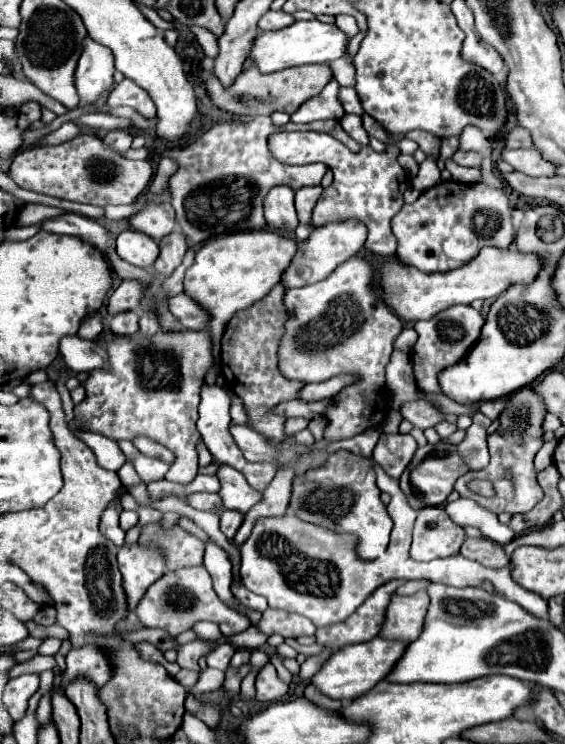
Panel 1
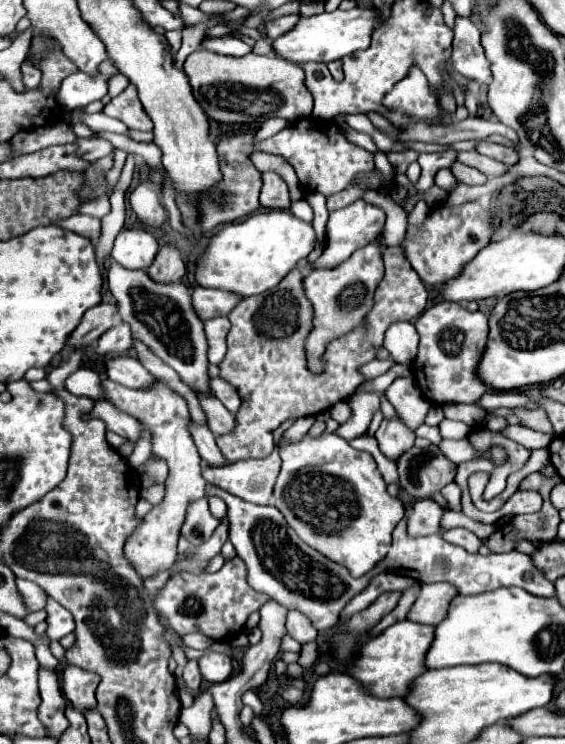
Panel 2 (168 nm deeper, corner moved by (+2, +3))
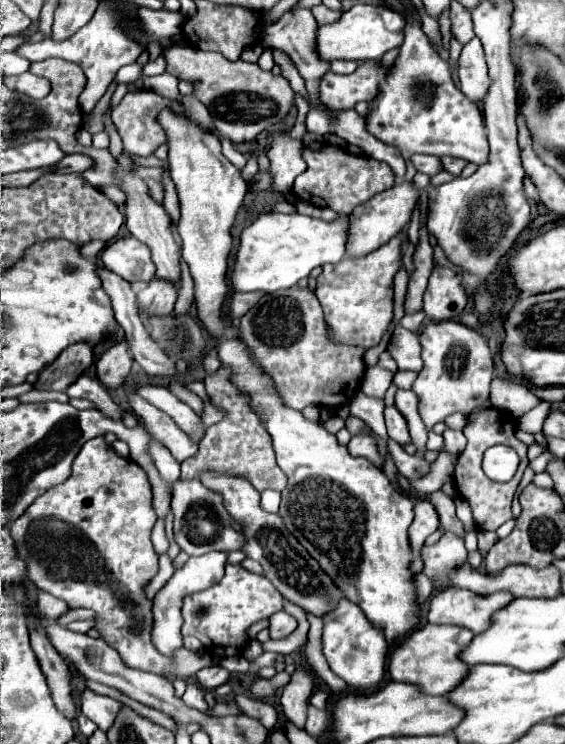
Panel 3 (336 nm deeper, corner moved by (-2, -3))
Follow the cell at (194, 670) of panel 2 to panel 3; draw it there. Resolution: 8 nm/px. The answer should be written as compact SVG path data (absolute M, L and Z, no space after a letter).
M187 684L187 690L183 694L183 700L185 700L187 706L197 708L201 712L207 712L209 710L207 708L207 702L205 702L205 692L203 692L203 688L199 684Z

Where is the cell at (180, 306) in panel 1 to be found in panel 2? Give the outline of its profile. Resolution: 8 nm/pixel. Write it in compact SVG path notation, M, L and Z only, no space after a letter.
M197 286L193 290L193 306L201 320L227 316L243 296L233 296L233 292L221 292L213 288Z

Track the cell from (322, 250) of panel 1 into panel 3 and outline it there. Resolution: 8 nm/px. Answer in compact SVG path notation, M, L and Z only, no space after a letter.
M401 182L401 184L395 184L389 190L373 196L369 202L357 206L349 216L347 258L367 256L369 252L377 250L379 246L387 244L391 238L395 238L401 232L401 228L409 222L411 210L413 210L417 198L419 198L419 192L409 182Z

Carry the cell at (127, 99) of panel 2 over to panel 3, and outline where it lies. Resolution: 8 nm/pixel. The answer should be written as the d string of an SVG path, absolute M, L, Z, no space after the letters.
M137 90L137 92L125 94L125 98L121 100L121 104L111 112L111 118L113 118L113 124L119 130L119 136L123 140L123 148L127 152L149 156L157 146L161 146L161 144L167 142L163 128L155 122L155 114L159 110L163 110L163 108L173 108L175 112L183 112L181 104L163 98L157 92L153 92L153 90Z

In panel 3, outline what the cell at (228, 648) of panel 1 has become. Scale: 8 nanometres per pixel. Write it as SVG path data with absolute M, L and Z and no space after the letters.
M213 664L213 666L207 666L207 668L203 668L203 670L197 672L197 682L199 682L203 688L213 690L213 688L225 684L225 682L229 680L229 674L231 674L231 672L225 670L223 666Z

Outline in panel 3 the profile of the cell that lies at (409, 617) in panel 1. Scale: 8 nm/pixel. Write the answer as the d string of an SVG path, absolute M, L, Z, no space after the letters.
M445 588L437 592L427 610L427 622L431 624L455 624L465 626L473 632L485 630L493 610L507 606L513 600L511 594L489 594L477 596L463 588Z

